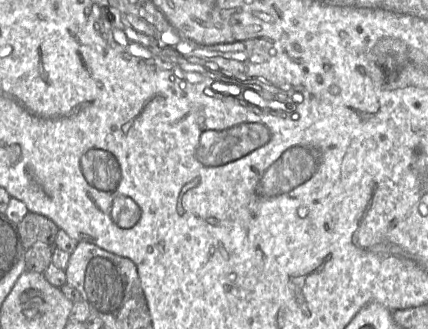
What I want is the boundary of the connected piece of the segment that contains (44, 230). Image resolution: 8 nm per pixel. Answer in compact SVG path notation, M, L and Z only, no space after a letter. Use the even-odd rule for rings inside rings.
M28 211L17 226L25 250L35 244L55 246L59 228L51 219L44 215Z

